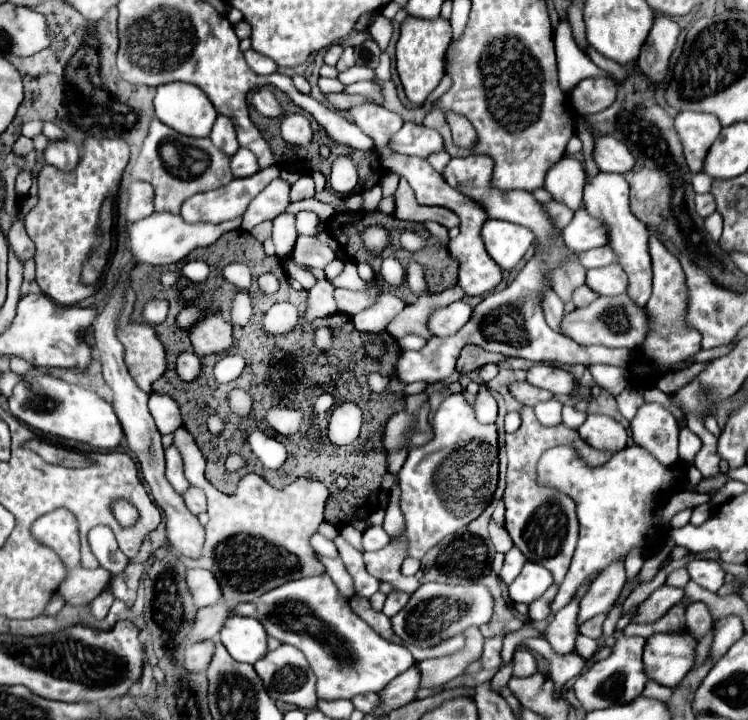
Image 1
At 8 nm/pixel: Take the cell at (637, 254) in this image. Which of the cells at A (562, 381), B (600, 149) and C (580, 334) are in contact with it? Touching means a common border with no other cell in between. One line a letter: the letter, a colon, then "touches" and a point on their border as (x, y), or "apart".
A: apart
B: touches (611, 172)
C: touches (634, 301)

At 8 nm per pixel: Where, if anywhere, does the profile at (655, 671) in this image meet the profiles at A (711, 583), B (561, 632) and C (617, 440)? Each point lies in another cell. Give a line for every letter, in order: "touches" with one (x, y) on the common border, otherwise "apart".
A: apart
B: apart
C: apart

